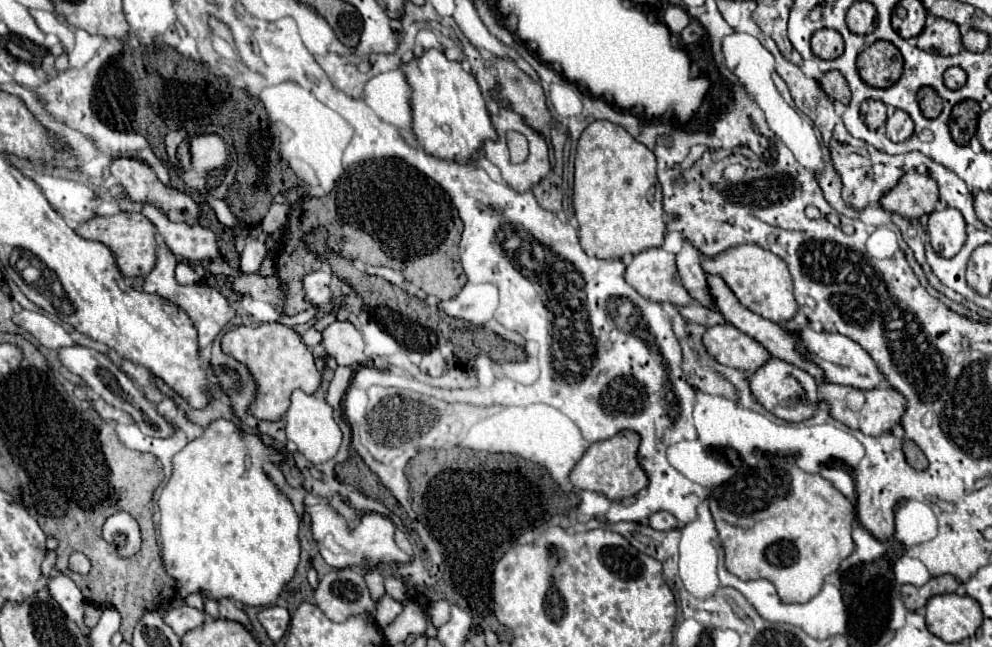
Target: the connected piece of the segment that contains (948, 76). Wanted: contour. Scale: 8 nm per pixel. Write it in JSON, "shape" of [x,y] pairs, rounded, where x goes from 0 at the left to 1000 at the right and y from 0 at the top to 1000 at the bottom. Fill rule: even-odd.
{"shape":[[[958,104],[952,113],[952,128],[956,138],[968,138],[974,128],[974,110],[968,104]]]}

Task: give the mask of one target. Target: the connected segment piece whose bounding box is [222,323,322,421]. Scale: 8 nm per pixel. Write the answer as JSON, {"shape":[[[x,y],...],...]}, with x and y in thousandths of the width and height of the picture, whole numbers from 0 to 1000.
{"shape":[[[262,499],[258,505],[240,502],[226,515],[224,543],[248,561],[254,580],[258,583],[262,607],[258,614],[258,623],[254,623],[252,635],[260,648],[270,648],[270,651],[282,648],[292,626],[292,611],[296,601],[304,601],[306,607],[317,607],[323,598],[325,583],[317,564],[317,552],[313,539],[304,530],[296,505],[284,499]]]}

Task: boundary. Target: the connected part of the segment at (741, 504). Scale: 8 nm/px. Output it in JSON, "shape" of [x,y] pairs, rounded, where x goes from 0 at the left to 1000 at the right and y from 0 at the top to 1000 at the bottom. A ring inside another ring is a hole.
{"shape":[[[768,706],[760,725],[718,756],[714,774],[732,855],[732,879],[746,895],[778,898],[792,932],[813,932],[825,920],[831,895],[861,852],[861,777],[831,737],[792,719],[792,706]]]}

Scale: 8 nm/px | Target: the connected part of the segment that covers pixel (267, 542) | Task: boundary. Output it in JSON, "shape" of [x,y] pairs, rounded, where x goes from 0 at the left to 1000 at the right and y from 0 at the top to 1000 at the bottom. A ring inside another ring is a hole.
{"shape":[[[230,648],[214,651],[202,675],[173,706],[173,737],[161,765],[161,836],[167,883],[177,895],[181,920],[206,917],[208,923],[236,923],[254,938],[266,938],[280,926],[286,904],[296,892],[302,867],[302,796],[290,762],[268,731],[266,716],[282,719],[286,700],[266,688],[260,672],[242,666]]]}

